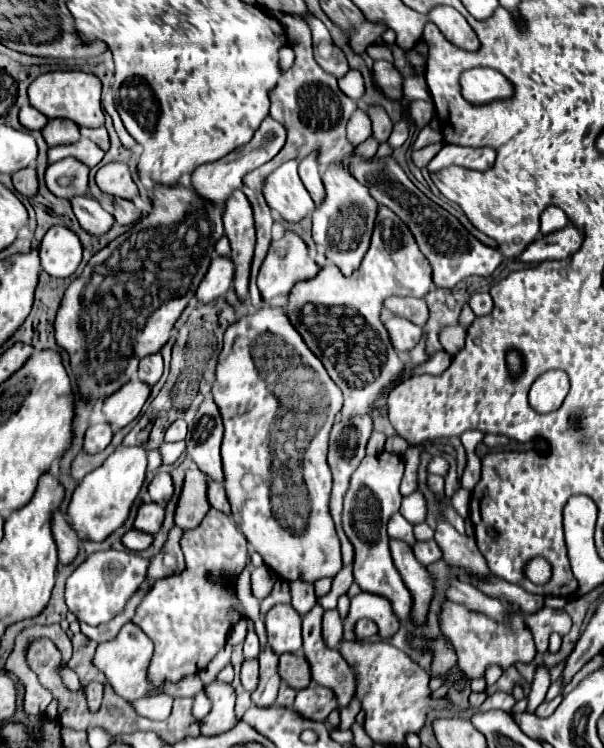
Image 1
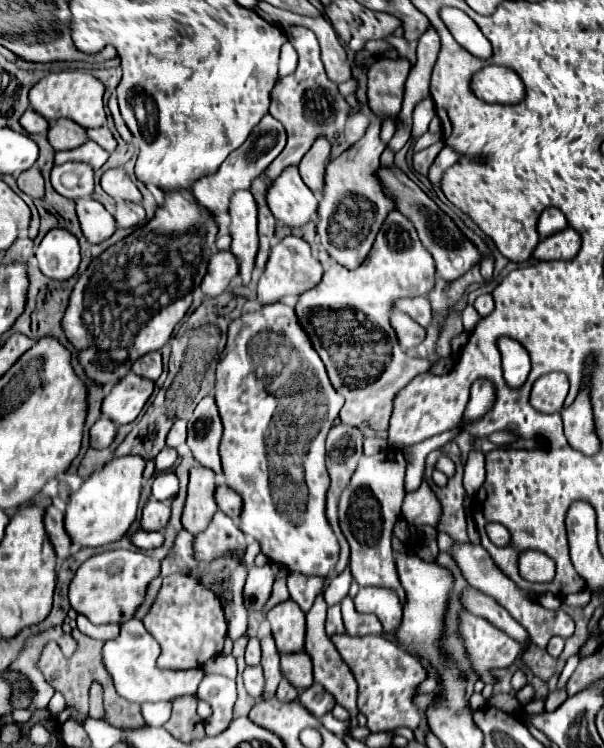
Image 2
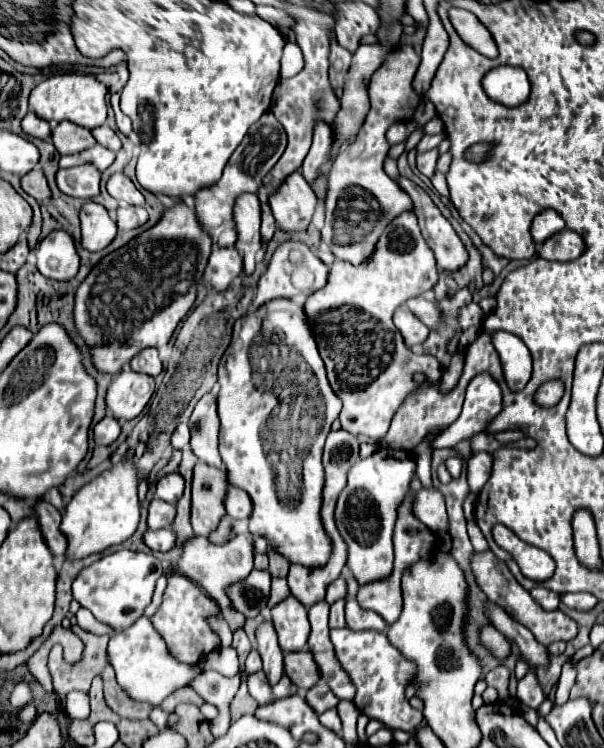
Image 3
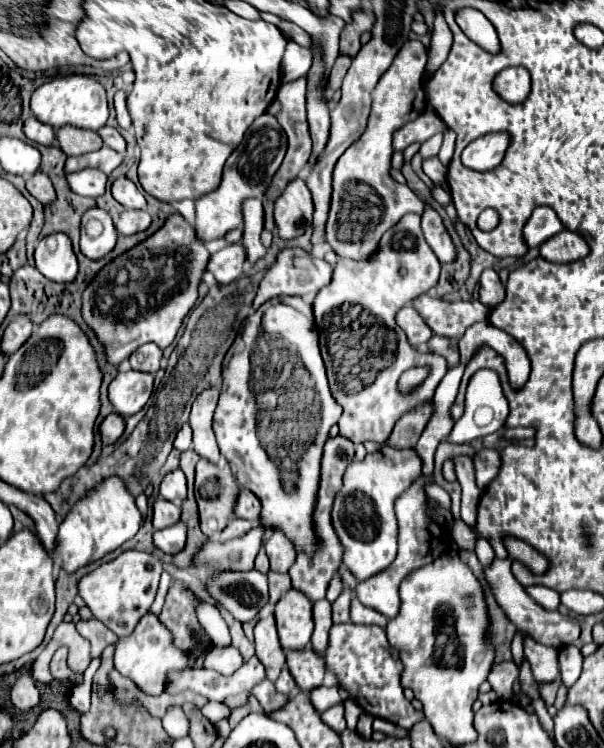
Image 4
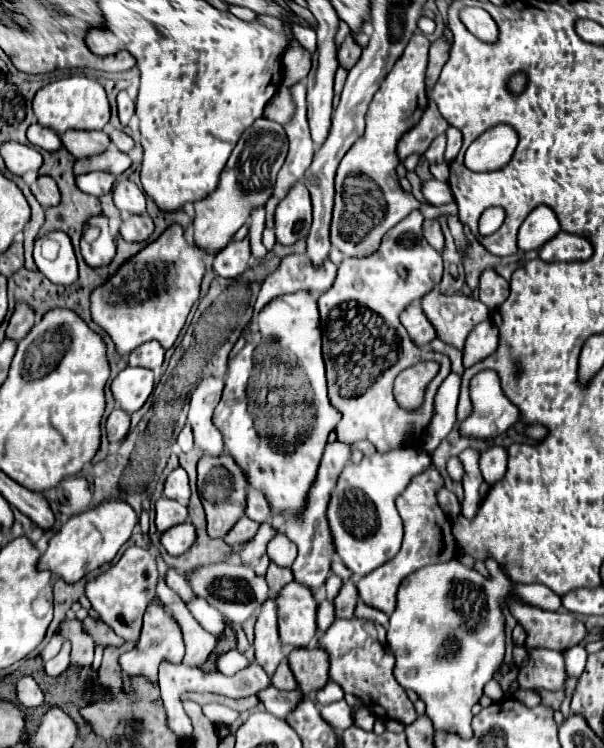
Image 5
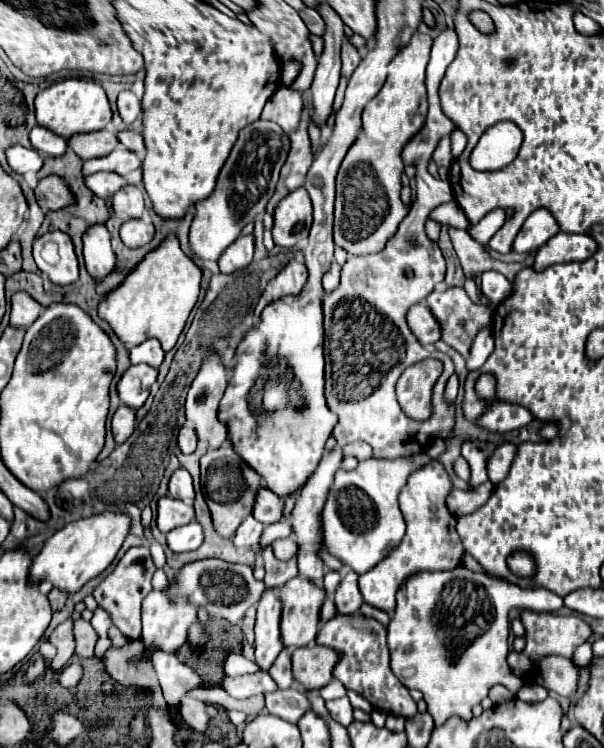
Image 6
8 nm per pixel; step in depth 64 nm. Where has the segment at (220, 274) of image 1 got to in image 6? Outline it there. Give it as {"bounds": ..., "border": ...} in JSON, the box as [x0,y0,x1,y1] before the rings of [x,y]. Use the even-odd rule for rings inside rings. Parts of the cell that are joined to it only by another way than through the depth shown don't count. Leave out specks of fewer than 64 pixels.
{"bounds":[218,236,254,274],"border":[[[240,236],[220,256],[220,260],[218,260],[220,272],[222,274],[232,274],[236,270],[246,268],[252,262],[252,254],[254,254],[254,238],[252,236]]]}

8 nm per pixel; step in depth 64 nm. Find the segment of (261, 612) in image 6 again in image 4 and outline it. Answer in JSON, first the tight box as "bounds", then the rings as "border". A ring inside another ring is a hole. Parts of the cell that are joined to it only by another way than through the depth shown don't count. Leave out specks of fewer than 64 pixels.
{"bounds":[254,616,286,682],"border":[[[274,616],[258,620],[258,624],[254,626],[254,638],[256,638],[256,656],[264,664],[268,680],[276,682],[286,664],[286,658],[284,658],[284,650],[282,650],[280,642],[278,642]]]}

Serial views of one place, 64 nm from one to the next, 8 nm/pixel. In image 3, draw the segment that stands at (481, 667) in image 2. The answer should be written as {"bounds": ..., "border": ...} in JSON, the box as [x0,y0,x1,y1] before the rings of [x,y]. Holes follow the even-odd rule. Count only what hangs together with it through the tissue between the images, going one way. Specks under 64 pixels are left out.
{"bounds":[480,624,512,660],"border":[[[486,624],[480,628],[480,644],[496,658],[496,660],[506,660],[512,654],[512,646],[506,640],[504,634],[500,634],[494,626]]]}

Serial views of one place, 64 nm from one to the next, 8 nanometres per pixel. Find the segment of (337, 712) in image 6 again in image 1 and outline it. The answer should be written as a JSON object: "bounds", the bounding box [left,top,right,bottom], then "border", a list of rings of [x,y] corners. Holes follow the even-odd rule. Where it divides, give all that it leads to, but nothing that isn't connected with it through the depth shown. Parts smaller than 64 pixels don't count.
{"bounds":[340,696,361,730],"border":[[[354,696],[354,699],[346,708],[340,708],[340,720],[342,720],[342,724],[340,724],[340,730],[348,730],[352,724],[354,724],[354,718],[356,718],[356,714],[361,711],[361,704]]]}

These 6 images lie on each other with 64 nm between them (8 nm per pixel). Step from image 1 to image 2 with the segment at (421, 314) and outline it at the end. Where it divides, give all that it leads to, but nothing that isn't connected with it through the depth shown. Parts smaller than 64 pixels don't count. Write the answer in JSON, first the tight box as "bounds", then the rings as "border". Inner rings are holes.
{"bounds":[394,298,430,326],"border":[[[402,298],[394,302],[394,308],[408,314],[412,320],[416,320],[420,326],[428,326],[430,320],[430,302],[426,298]]]}

